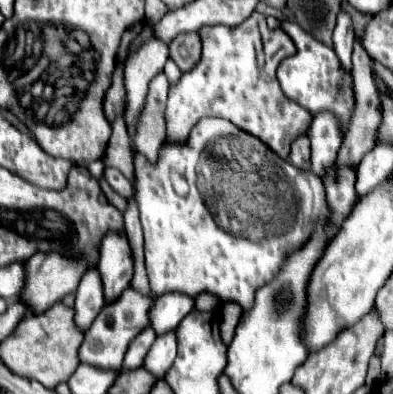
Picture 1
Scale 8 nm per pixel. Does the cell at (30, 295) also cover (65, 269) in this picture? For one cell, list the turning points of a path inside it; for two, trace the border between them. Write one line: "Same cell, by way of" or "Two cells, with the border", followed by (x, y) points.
Same cell, by way of (46, 278)

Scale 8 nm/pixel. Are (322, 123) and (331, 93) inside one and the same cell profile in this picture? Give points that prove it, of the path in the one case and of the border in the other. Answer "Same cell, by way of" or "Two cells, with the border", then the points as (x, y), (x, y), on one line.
Two cells, with the border (314, 117), (317, 114), (320, 114), (321, 112), (330, 112), (337, 119), (337, 122), (339, 123), (340, 133), (343, 136)

